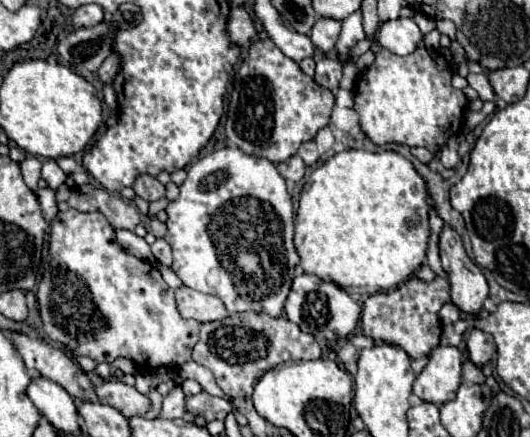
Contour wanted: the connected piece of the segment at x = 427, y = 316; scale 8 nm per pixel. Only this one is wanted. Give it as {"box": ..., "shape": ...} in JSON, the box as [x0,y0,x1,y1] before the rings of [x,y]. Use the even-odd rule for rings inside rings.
{"box":[363,278,449,360],"shape":[[[419,278],[405,280],[393,292],[379,292],[365,300],[363,304],[363,332],[375,342],[395,344],[403,348],[413,360],[431,354],[439,346],[441,320],[439,310],[449,300],[449,282],[445,278],[435,278],[433,282],[421,282]]]}

